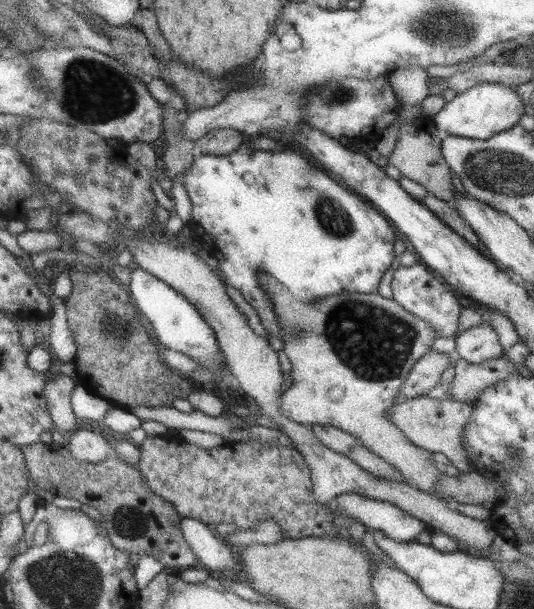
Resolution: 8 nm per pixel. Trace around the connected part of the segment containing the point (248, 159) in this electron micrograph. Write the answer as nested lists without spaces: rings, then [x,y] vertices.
[[[250,138],[244,139],[240,146],[234,152],[227,155],[214,156],[211,154],[202,154],[198,158],[194,158],[189,169],[187,169],[178,179],[183,184],[189,195],[190,203],[192,203],[190,224],[195,228],[194,237],[196,241],[202,245],[208,253],[211,253],[219,262],[219,276],[221,282],[234,287],[246,299],[246,302],[254,308],[263,324],[263,327],[269,334],[280,339],[280,325],[276,321],[276,313],[272,309],[272,301],[259,290],[258,287],[258,270],[262,273],[270,274],[279,283],[290,291],[290,294],[300,302],[316,302],[320,298],[326,296],[334,296],[340,292],[360,292],[360,293],[377,293],[378,286],[385,270],[390,268],[391,260],[394,260],[394,252],[392,251],[395,244],[394,230],[388,224],[388,219],[380,215],[365,199],[359,195],[352,193],[350,189],[344,189],[338,182],[335,182],[320,172],[318,168],[314,168],[312,164],[308,164],[296,150],[263,150],[250,147]]]

